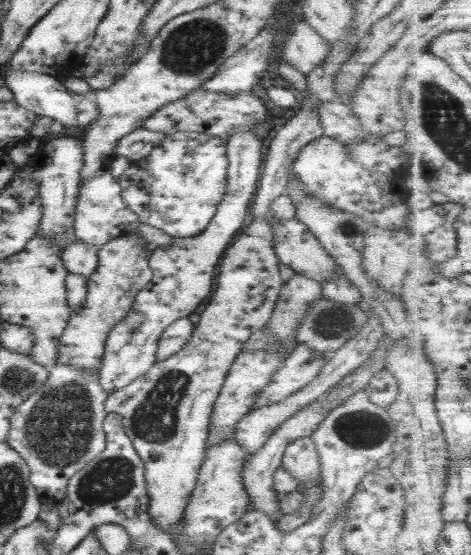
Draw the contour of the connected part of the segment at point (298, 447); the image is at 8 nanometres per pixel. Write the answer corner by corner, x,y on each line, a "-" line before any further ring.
310,436
294,439
284,449
280,467
298,481
299,485
314,481
319,473
318,455

